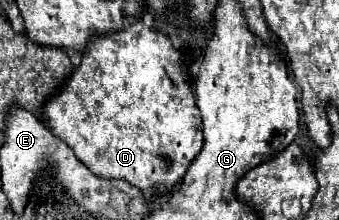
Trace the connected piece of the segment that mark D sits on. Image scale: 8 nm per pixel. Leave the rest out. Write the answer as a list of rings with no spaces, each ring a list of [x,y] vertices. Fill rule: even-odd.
[[[142,22],[118,32],[94,34],[86,44],[80,66],[42,104],[42,118],[50,132],[64,140],[96,176],[126,180],[142,188],[144,196],[152,196],[154,188],[158,188],[158,194],[166,194],[184,178],[186,168],[202,148],[200,110],[182,62],[182,50],[174,48],[166,34],[146,28]],[[164,154],[170,156],[170,166],[162,162],[160,156]]]

